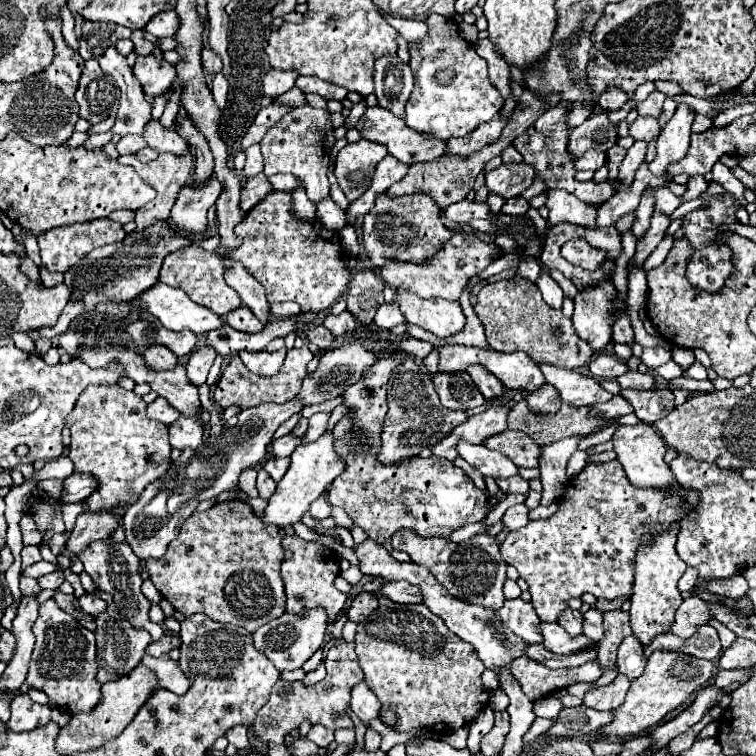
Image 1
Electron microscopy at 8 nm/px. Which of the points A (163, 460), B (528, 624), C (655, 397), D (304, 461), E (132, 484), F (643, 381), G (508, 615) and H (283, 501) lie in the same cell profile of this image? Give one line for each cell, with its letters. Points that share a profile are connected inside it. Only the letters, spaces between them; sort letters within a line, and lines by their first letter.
A E
B G
C
D H
F

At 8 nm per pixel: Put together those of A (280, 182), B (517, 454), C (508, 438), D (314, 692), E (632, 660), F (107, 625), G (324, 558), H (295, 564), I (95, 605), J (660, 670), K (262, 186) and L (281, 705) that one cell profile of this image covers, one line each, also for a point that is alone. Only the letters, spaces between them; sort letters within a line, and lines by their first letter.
A
B C
D L
E
F
G H
I
J
K

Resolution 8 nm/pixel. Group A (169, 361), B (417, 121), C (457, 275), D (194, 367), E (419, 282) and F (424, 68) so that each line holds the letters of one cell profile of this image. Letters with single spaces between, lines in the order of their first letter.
A
B F
C E
D

